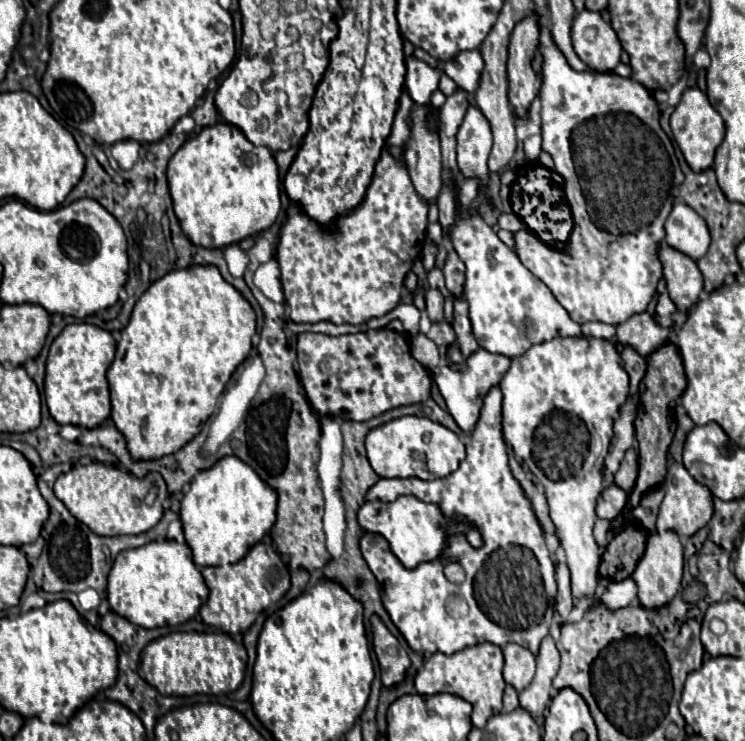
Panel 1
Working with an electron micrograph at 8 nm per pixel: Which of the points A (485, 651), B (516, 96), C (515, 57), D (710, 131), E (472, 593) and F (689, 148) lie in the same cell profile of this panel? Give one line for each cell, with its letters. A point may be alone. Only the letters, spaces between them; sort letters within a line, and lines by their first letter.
A
B C
D F
E

